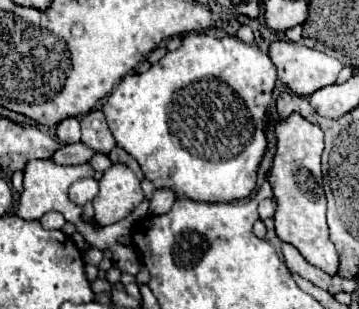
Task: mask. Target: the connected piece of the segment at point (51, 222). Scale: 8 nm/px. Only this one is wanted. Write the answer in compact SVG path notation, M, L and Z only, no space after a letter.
M47 212L39 222L41 222L41 226L47 228L47 230L51 230L51 228L59 228L59 230L61 230L61 228L65 226L65 218L63 218L59 212Z

